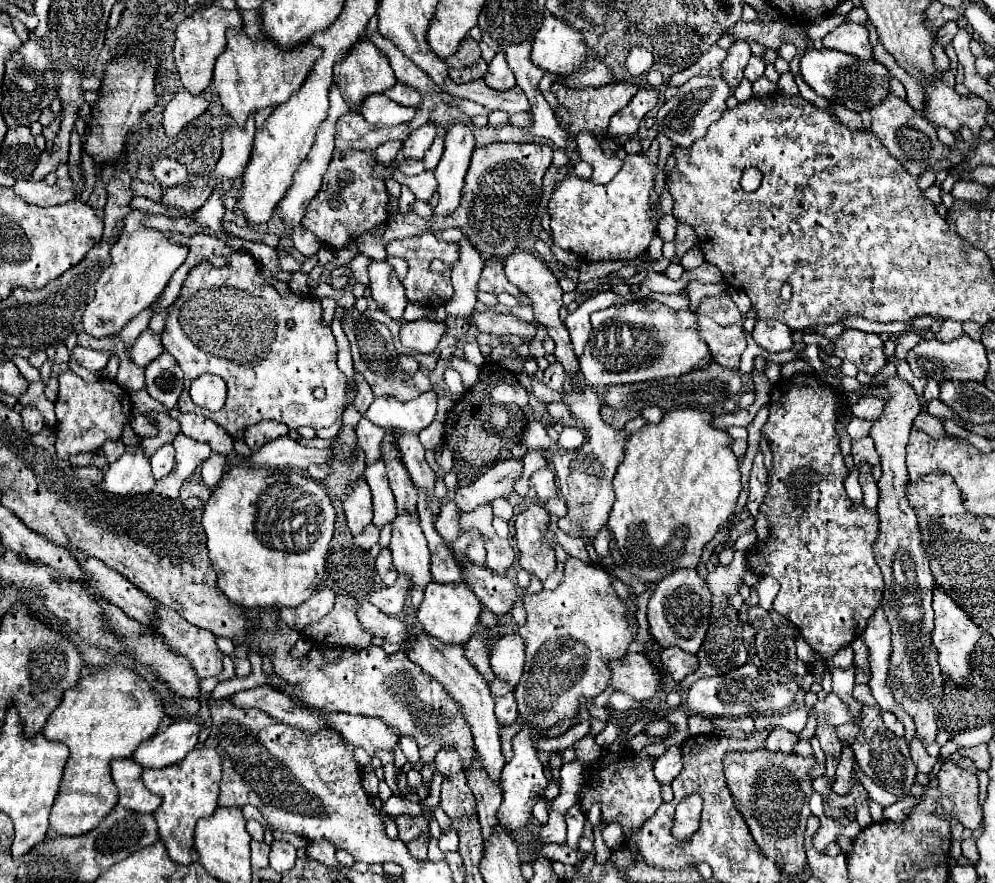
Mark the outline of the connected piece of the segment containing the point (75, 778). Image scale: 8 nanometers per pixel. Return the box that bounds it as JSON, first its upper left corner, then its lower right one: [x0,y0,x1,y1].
[43,663,165,837]

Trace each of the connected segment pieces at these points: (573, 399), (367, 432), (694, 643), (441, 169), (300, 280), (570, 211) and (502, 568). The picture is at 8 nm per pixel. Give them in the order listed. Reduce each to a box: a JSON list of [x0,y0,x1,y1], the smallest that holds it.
[[553,383,627,543],[355,419,385,461],[647,569,711,653],[435,123,475,215],[289,273,309,293],[549,155,663,261],[485,537,515,573]]

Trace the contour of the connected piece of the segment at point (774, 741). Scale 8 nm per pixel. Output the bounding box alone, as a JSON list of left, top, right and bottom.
[765,729,797,753]

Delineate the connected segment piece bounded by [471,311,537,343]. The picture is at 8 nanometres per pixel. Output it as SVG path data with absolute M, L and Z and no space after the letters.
M495 311L473 313L471 315L471 323L477 325L479 331L483 331L483 333L517 335L525 343L529 343L535 337L535 333L537 333L537 325L535 323L527 323L527 321L521 321L521 319L513 317L513 315L503 315L503 313L495 313Z

